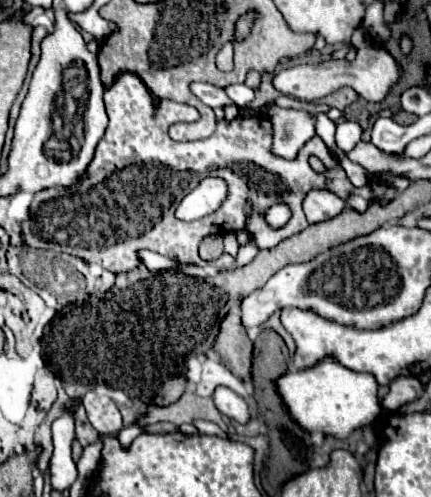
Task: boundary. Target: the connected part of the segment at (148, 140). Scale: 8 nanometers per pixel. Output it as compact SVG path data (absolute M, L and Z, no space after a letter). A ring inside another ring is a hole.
M134 73L118 75L114 85L104 91L104 103L110 123L96 145L86 175L72 187L50 187L34 193L30 209L34 233L44 241L52 241L52 251L98 263L112 273L126 273L138 267L140 259L136 257L136 249L154 249L182 265L204 267L206 263L198 257L202 237L240 231L246 229L246 225L268 225L264 221L266 211L274 203L284 203L290 207L292 217L284 227L270 227L270 247L276 247L282 239L306 229L302 197L312 187L326 187L326 183L342 199L346 199L348 193L358 193L368 201L378 199L380 203L394 197L394 189L380 183L354 189L318 135L298 151L296 159L276 157L272 153L272 125L254 115L238 115L232 121L224 117L210 137L176 143L168 137L168 127L178 121L196 121L198 111L168 99L156 105L148 87ZM308 155L320 157L322 163L326 163L326 173L312 171ZM204 177L224 179L228 187L226 199L218 211L208 217L198 221L176 219L174 211L182 197L198 187ZM248 203L252 205L250 217L246 215Z

